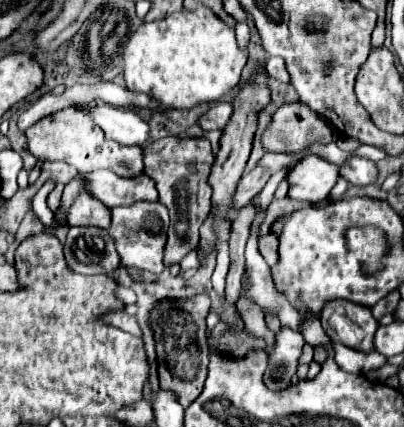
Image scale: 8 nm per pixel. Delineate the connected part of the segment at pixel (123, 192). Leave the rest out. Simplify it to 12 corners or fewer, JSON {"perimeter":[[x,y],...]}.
{"perimeter":[[110,171],[78,173],[64,187],[54,227],[82,189],[108,207],[158,201],[146,173],[118,177]]}

